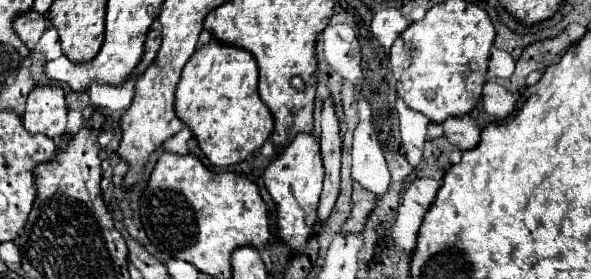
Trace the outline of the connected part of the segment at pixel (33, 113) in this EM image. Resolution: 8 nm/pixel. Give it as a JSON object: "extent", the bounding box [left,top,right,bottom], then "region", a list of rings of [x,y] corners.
{"extent":[23,86,67,138],"region":[[[37,86],[29,92],[27,110],[23,114],[23,124],[29,134],[45,134],[49,138],[63,136],[67,124],[67,104],[61,86]]]}

